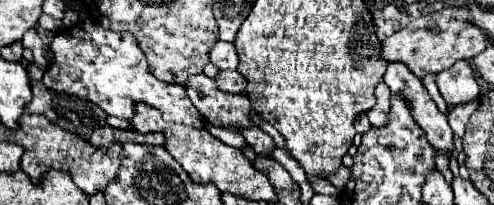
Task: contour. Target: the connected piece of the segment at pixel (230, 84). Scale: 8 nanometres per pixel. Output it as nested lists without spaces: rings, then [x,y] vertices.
[[[223,70],[217,76],[217,86],[219,86],[219,90],[231,92],[231,94],[241,94],[241,92],[245,92],[247,82],[245,82],[241,72],[237,72],[237,70]]]

